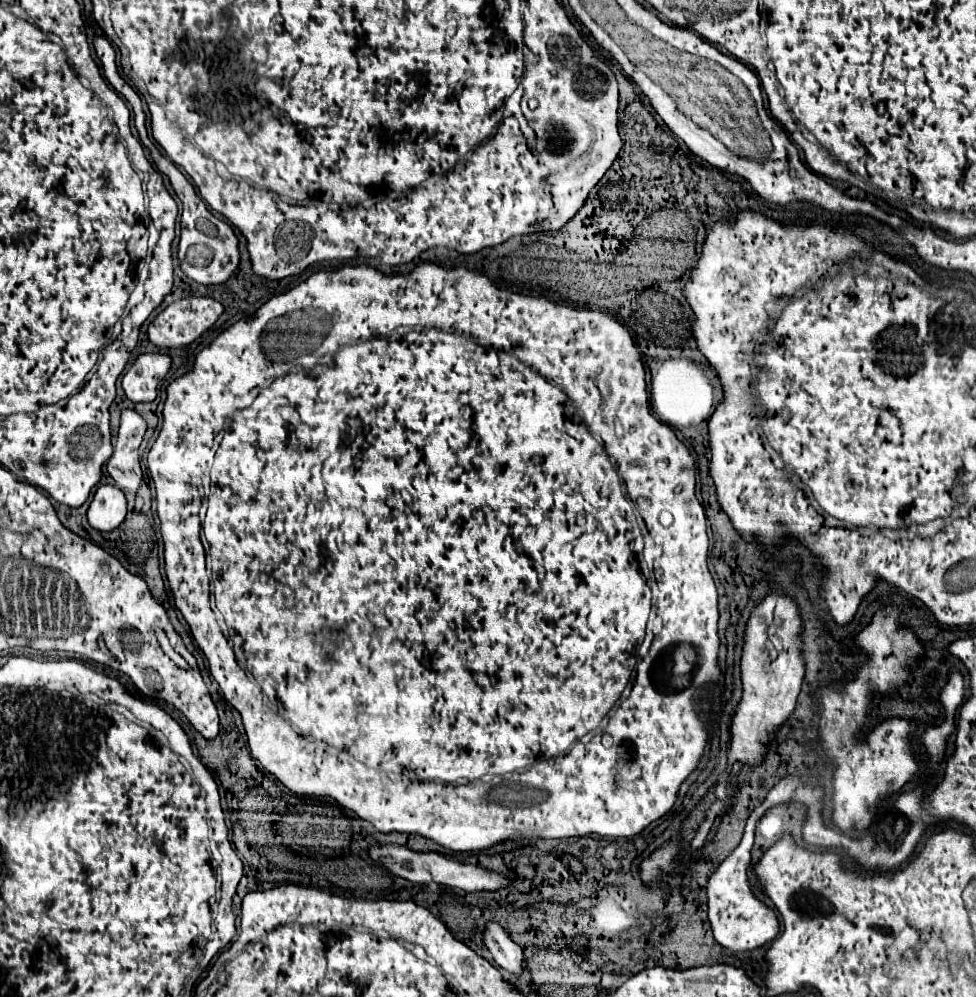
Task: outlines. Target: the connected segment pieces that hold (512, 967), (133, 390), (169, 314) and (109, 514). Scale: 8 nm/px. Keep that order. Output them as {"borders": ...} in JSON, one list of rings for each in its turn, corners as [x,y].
{"borders":[[[[488,923],[484,933],[484,943],[490,949],[494,961],[512,973],[516,979],[522,977],[524,971],[524,953],[522,949],[508,937],[508,933],[498,923]]],[[[166,353],[140,355],[122,379],[126,397],[134,403],[148,403],[156,399],[158,383],[170,371],[172,359]]],[[[186,297],[180,301],[174,301],[172,305],[168,305],[162,313],[156,315],[156,319],[150,323],[148,327],[148,339],[152,345],[162,347],[162,349],[170,349],[170,347],[184,347],[190,345],[194,339],[198,339],[204,331],[208,331],[218,317],[224,313],[222,303],[218,303],[212,297]]],[[[100,485],[88,509],[88,523],[96,531],[114,531],[126,517],[126,497],[114,485]]]]}

